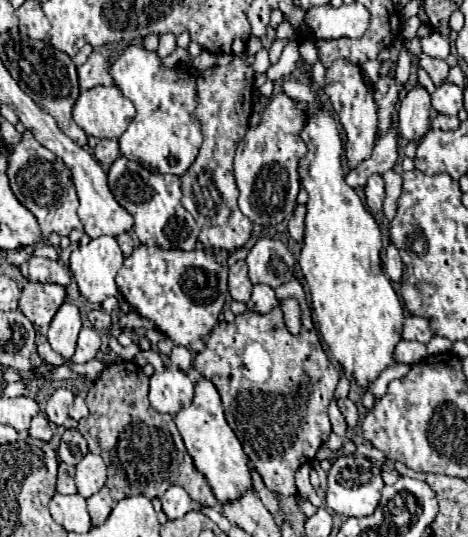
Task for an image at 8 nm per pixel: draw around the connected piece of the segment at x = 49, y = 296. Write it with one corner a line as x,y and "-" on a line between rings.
28,281
22,289
18,307
36,327
48,327
58,307
64,303
66,291
56,283
32,283

